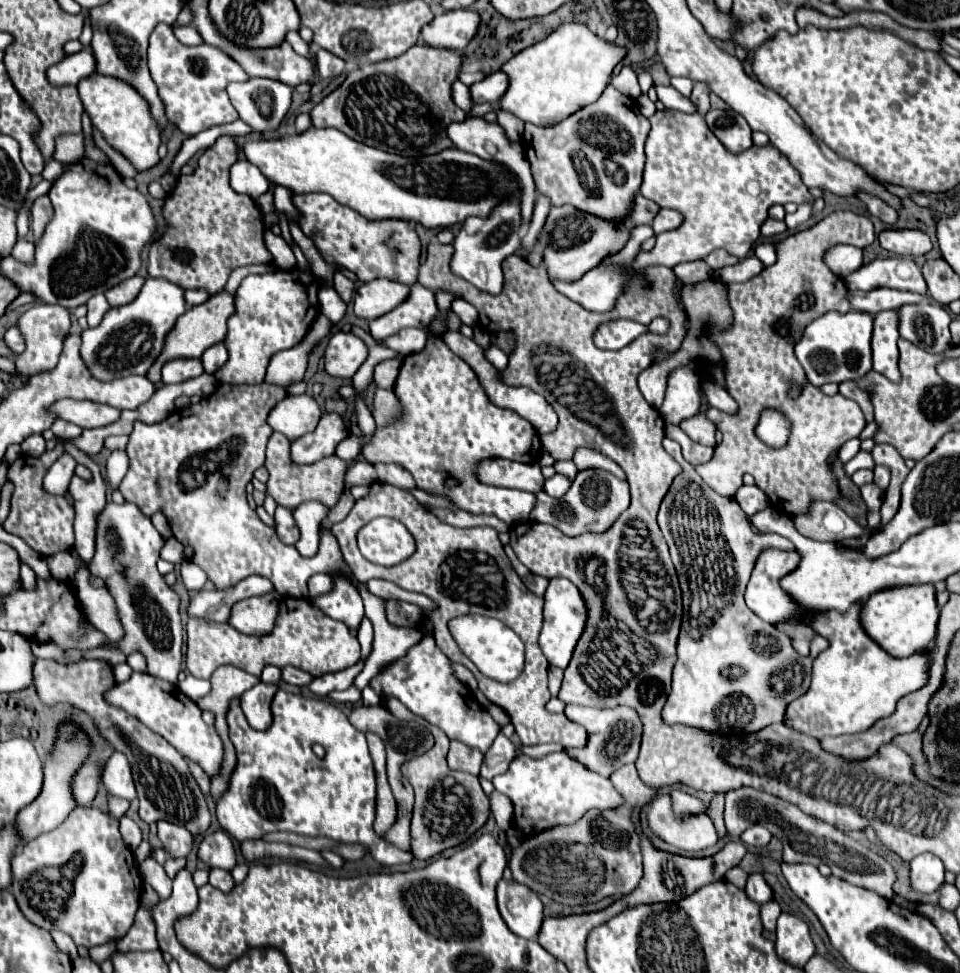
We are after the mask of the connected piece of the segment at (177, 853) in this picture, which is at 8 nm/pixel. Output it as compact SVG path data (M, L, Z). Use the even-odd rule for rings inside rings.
M158 823L158 837L170 857L186 857L192 851L192 835L180 825Z

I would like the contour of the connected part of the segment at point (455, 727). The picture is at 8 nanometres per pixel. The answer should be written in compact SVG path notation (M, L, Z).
M424 637L418 645L414 645L408 651L408 655L404 655L400 661L388 665L380 675L376 675L370 681L370 685L380 697L394 695L396 699L400 699L414 715L440 727L450 739L458 739L486 753L494 743L500 727L476 703L472 691L466 689L462 683L458 683L458 679L454 679L450 665L452 663L446 659L446 655L438 651L434 639Z

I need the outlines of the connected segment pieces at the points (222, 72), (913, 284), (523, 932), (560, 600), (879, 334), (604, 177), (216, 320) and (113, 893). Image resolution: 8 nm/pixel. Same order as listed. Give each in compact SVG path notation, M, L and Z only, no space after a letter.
M160 23L150 37L148 67L154 83L158 85L158 95L164 103L168 121L174 123L184 135L192 137L208 127L224 125L239 118L226 93L226 85L230 81L246 81L248 75L238 63L234 63L234 59L218 51L218 47L204 43L186 47L174 39L172 27Z
M904 257L876 259L860 267L852 275L844 277L844 281L850 291L872 291L878 287L888 287L888 289L928 293L920 267L912 259Z
M500 881L496 887L498 893L498 909L506 925L512 933L524 939L536 939L542 919L544 905L540 897L522 883Z
M564 577L550 579L550 585L548 585L546 595L543 598L546 605L544 605L544 627L540 633L540 649L546 655L550 665L566 669L570 659L572 659L572 651L574 651L574 647L576 647L578 639L582 637L584 627L586 627L586 619L588 619L586 601L580 595L578 587Z
M882 311L874 317L874 335L872 335L872 369L882 373L890 381L900 381L898 371L898 315L896 311Z
M612 85L604 89L598 101L588 107L582 107L578 113L566 117L564 121L550 127L536 127L526 123L526 131L522 135L526 157L532 165L532 175L536 181L536 189L552 199L552 205L570 203L580 211L590 211L594 215L602 215L602 219L622 219L626 211L634 205L634 195L642 183L644 169L644 143L650 133L650 121L640 115L638 103Z
M228 291L214 293L206 303L196 305L196 307L190 307L184 315L178 317L176 327L174 327L174 331L170 331L170 335L168 335L168 339L166 339L166 347L164 347L162 355L158 357L158 363L154 363L154 367L148 371L146 377L148 377L152 383L156 383L156 381L161 380L162 365L164 365L166 361L170 361L170 359L174 359L174 357L202 357L202 353L204 353L208 347L212 347L212 345L224 341L226 331L228 331L228 329L226 329L226 321L228 321L230 315L234 315L234 295L228 293Z
M78 807L60 827L28 841L22 851L14 855L12 871L14 883L10 893L16 897L26 919L46 931L60 929L72 935L76 945L90 949L110 941L120 941L134 923L134 913L138 909L142 891L140 871L134 863L132 851L122 841L118 821L110 819L108 813L102 813L94 807Z

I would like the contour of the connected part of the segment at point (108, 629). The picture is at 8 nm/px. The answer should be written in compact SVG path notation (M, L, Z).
M78 567L72 579L82 611L86 613L88 621L92 621L92 625L104 631L104 635L112 643L118 643L124 637L124 627L118 617L118 607L106 587L100 589L92 587L88 579L90 579L90 571L86 567Z

